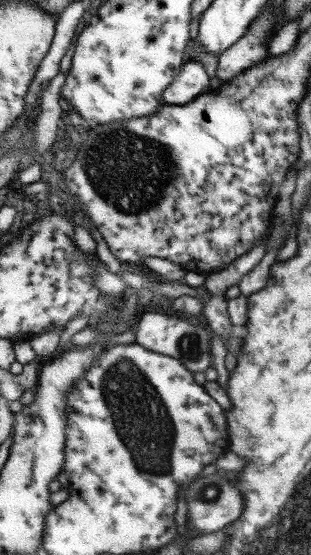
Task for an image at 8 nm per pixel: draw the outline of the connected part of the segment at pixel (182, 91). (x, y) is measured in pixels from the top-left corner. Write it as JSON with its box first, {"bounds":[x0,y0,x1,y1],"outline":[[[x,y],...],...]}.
{"bounds":[166,61,216,105],"outline":[[[188,61],[183,71],[175,81],[173,85],[166,92],[167,100],[172,105],[183,105],[197,100],[197,97],[201,96],[205,92],[209,92],[216,84],[215,78],[213,78],[207,68],[199,62]]]}

